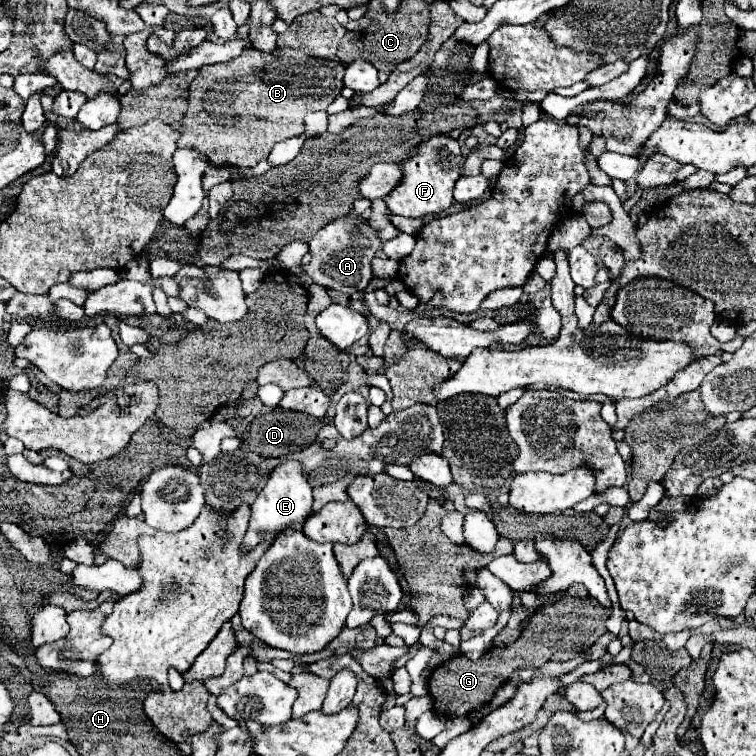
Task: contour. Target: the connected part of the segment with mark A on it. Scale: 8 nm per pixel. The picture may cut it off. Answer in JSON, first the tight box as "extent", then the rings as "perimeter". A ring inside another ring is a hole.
{"extent":[303,216,383,294],"perimeter":[[[345,216],[345,218],[339,218],[337,222],[329,222],[311,238],[309,254],[313,258],[303,268],[319,286],[345,292],[345,294],[363,292],[373,278],[371,260],[375,258],[375,252],[381,244],[383,242],[377,238],[377,232],[363,218]]]}

